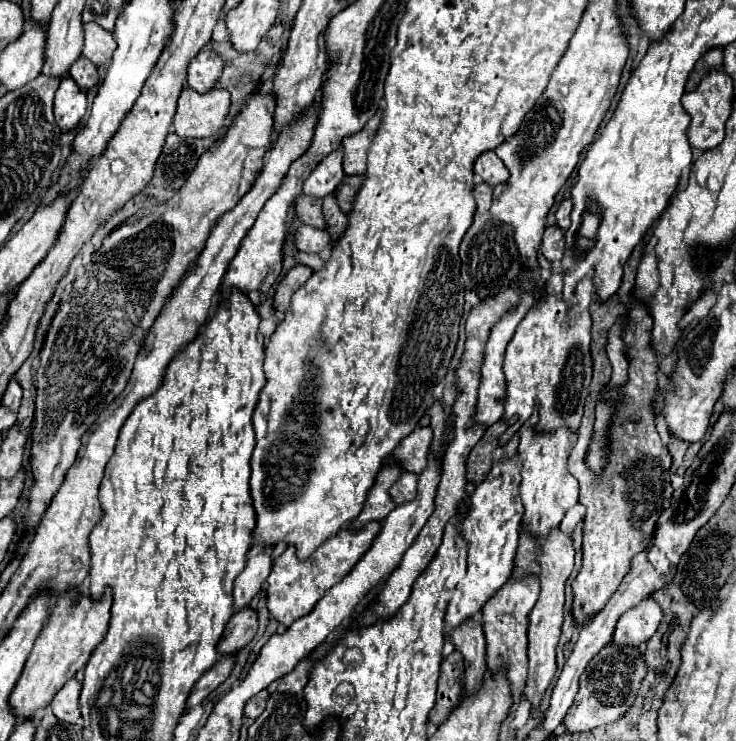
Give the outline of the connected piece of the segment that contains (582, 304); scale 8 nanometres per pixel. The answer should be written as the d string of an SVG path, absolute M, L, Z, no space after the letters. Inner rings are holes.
M552 264L552 278L546 282L546 300L542 300L542 308L530 308L506 348L506 400L502 420L514 416L518 416L518 420L506 428L506 432L498 438L498 444L506 444L510 440L510 434L516 434L520 424L524 424L532 416L536 402L540 420L534 428L538 432L550 434L556 428L570 428L572 432L576 432L580 428L594 370L590 354L590 302L592 284L590 276L586 276L576 286L576 306L570 310L562 300L562 270L558 264Z

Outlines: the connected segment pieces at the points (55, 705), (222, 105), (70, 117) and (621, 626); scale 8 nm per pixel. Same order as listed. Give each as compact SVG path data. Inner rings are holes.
M72 678L58 690L58 694L54 696L54 700L50 704L50 708L58 720L76 724L76 720L80 718L80 708L78 708L80 688L82 688L82 682Z
M184 88L178 98L174 116L174 132L182 138L206 138L218 134L230 112L230 92L212 88L198 94L194 88Z
M68 76L54 96L54 116L62 130L74 130L86 114L86 92Z
M650 598L646 604L638 604L630 612L624 612L616 624L614 644L616 646L636 646L648 642L658 630L662 620L662 610Z

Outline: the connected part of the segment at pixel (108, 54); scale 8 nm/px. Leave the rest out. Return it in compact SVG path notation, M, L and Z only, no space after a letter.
M94 22L84 24L84 50L82 50L82 56L86 56L96 66L102 66L102 64L112 62L114 48L116 48L116 44L114 44L112 32L104 30L102 26L98 26Z

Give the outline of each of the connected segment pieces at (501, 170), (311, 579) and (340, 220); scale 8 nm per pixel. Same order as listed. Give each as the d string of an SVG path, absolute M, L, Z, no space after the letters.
M492 150L484 152L476 158L474 174L478 174L490 186L496 186L496 184L502 184L508 180L506 166L502 164L502 160L498 160L498 156Z
M370 522L360 530L350 530L350 528L342 528L336 536L332 536L330 540L326 540L310 558L300 560L296 556L296 548L288 546L284 550L284 554L280 554L274 560L272 572L270 572L270 592L268 592L268 610L272 612L272 616L290 626L294 620L306 616L316 602L334 586L338 584L352 568L354 564L366 554L366 550L372 546L374 538L380 534L382 530L382 522Z
M330 194L324 198L324 216L328 222L328 232L336 238L342 230L346 230L346 214L340 210L338 202L336 202L336 194Z

